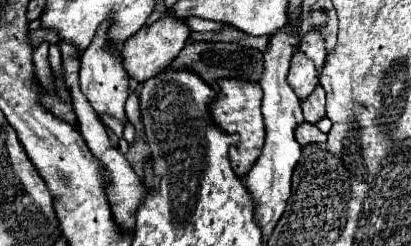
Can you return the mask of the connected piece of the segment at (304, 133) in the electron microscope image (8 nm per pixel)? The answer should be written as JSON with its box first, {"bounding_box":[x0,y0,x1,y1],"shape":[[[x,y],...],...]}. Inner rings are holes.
{"bounding_box":[296,123,326,145],"shape":[[[300,123],[300,127],[296,129],[296,141],[300,145],[308,145],[308,143],[326,143],[326,135],[310,123]]]}

